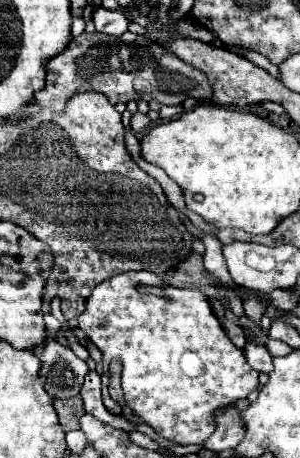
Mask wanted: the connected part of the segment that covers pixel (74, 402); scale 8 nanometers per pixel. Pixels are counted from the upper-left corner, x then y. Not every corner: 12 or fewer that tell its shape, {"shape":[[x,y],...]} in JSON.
{"shape":[[77,395],[55,401],[55,411],[65,431],[79,429],[85,413]]}

